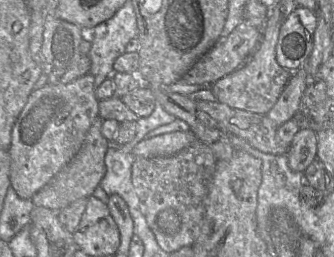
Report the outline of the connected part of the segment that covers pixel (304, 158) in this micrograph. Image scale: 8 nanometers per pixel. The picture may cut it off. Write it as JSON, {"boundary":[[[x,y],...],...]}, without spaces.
{"boundary":[[[300,129],[294,136],[286,153],[290,168],[304,173],[317,159],[317,133],[310,129]]]}

